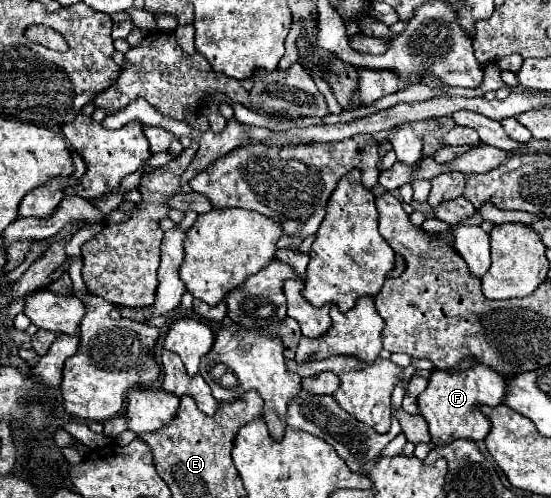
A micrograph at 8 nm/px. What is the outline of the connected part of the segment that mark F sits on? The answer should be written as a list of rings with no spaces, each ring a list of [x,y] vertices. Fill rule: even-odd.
[[[467,358],[465,364],[461,364],[457,370],[433,370],[429,376],[429,386],[417,398],[421,416],[427,420],[429,432],[433,436],[431,446],[443,446],[459,438],[475,442],[483,440],[489,434],[491,422],[483,412],[479,412],[479,406],[491,402],[493,406],[501,404],[505,388],[505,376],[497,374],[493,368],[481,366],[481,362],[473,362],[473,358]]]

